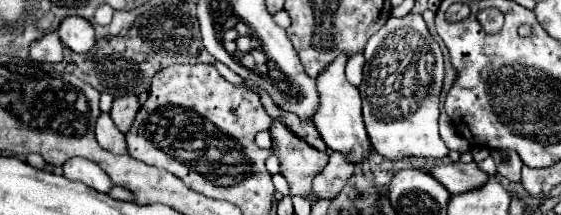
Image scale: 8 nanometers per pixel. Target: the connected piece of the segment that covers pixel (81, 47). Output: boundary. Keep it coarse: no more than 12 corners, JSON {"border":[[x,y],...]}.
{"border":[[65,17],[57,35],[63,45],[87,53],[95,43],[93,25]]}

